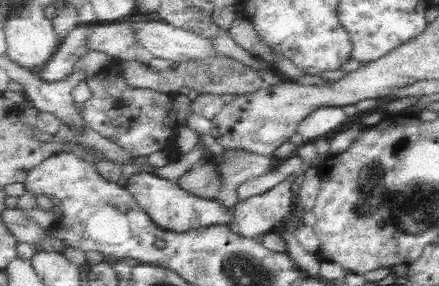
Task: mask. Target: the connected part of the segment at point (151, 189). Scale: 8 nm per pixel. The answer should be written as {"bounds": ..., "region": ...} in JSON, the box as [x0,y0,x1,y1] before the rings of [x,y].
{"bounds":[126,172,231,234],"region":[[[140,172],[132,176],[126,182],[126,188],[150,217],[151,223],[162,231],[184,234],[213,224],[225,224],[231,215],[231,210],[224,210],[215,199],[205,199],[190,194],[177,183],[170,182],[152,172]]]}

